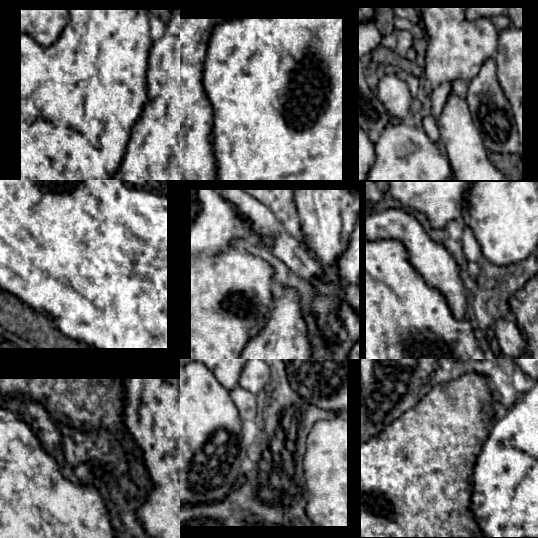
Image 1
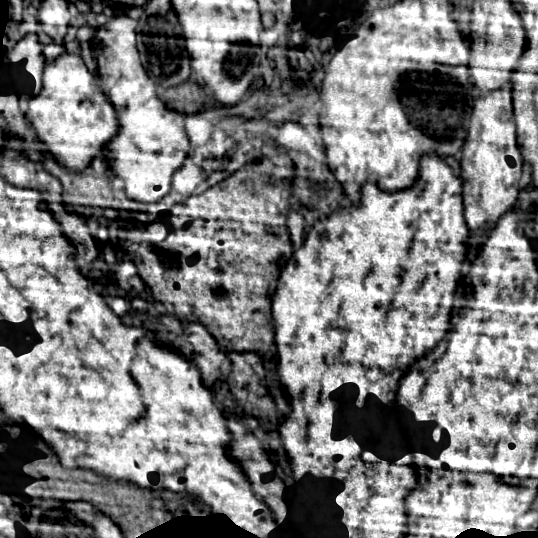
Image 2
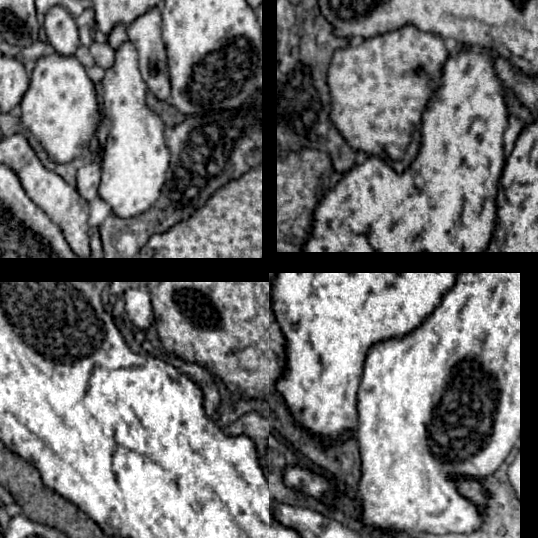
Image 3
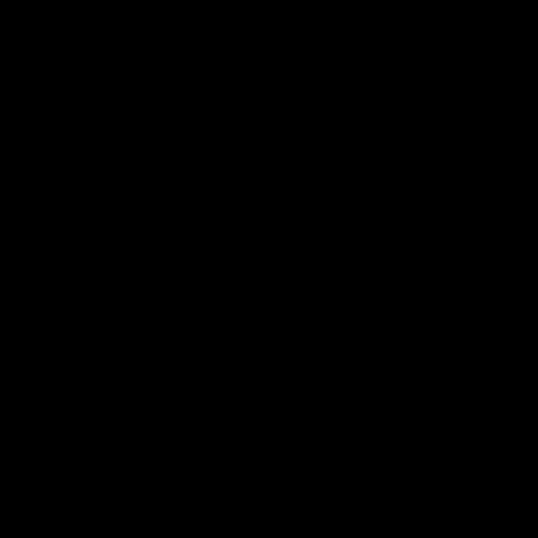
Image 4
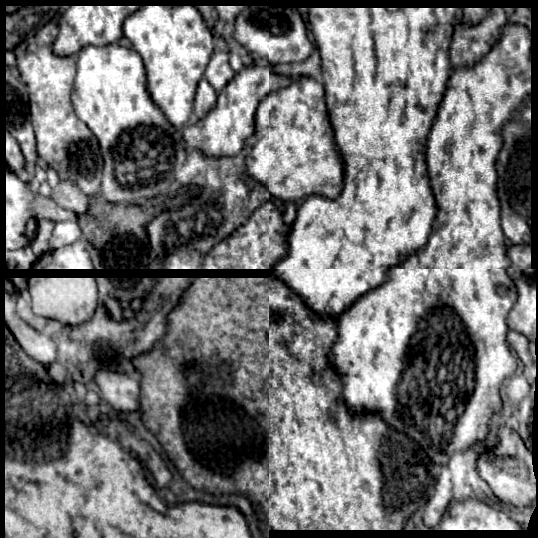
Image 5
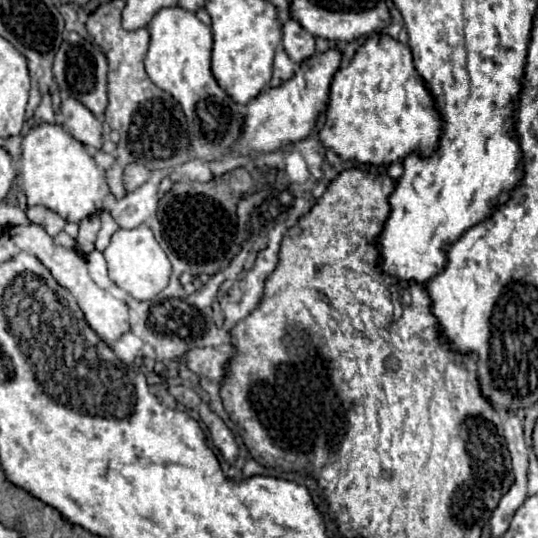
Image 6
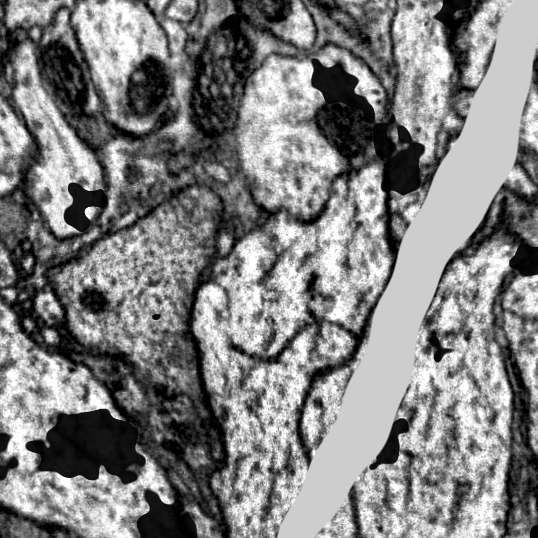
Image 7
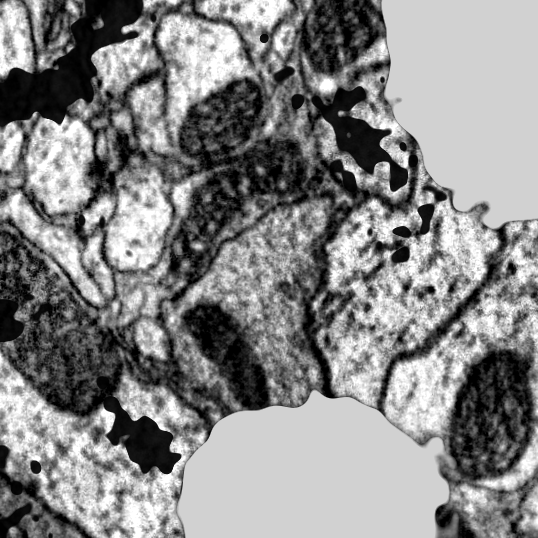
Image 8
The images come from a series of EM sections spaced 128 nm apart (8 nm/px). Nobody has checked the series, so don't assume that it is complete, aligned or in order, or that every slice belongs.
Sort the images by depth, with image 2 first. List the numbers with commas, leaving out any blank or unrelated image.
2, 7, 1, 3, 8, 5, 6

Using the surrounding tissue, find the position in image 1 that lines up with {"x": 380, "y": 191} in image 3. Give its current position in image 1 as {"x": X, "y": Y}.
{"x": 36, "y": 58}

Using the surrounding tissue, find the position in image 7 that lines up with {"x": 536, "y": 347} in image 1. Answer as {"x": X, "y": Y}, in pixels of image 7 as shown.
{"x": 77, "y": 325}

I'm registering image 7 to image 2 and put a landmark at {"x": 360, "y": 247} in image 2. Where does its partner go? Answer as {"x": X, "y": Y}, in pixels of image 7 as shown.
{"x": 272, "y": 280}

